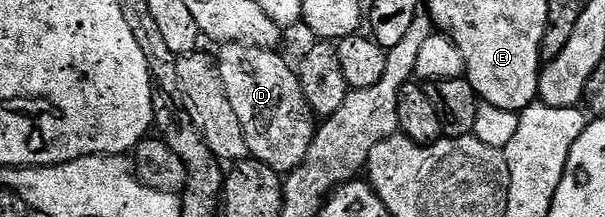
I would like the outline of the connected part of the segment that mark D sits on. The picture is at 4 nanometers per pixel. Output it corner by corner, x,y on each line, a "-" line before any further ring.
226,42
220,50
221,55
218,53
215,58
217,71
223,80
227,100
231,100
235,116
239,116
243,136
247,136
250,155
256,161
267,164
267,168
271,168
275,173
288,176
291,171
305,162
307,148
311,148
311,140
315,133
315,115
303,96
303,88
301,81
297,79
296,69
292,65
289,67
277,55
276,49
264,50
258,46
248,46
246,42

